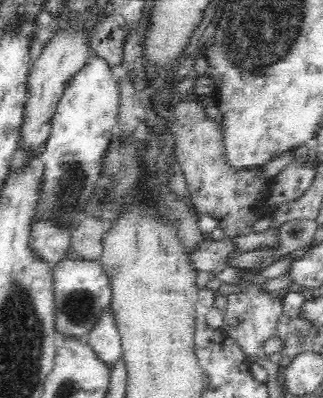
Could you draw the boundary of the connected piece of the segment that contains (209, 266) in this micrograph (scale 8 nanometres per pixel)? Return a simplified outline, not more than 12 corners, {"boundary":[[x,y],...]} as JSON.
{"boundary":[[205,237],[192,251],[190,265],[216,276],[227,267],[235,243]]}

